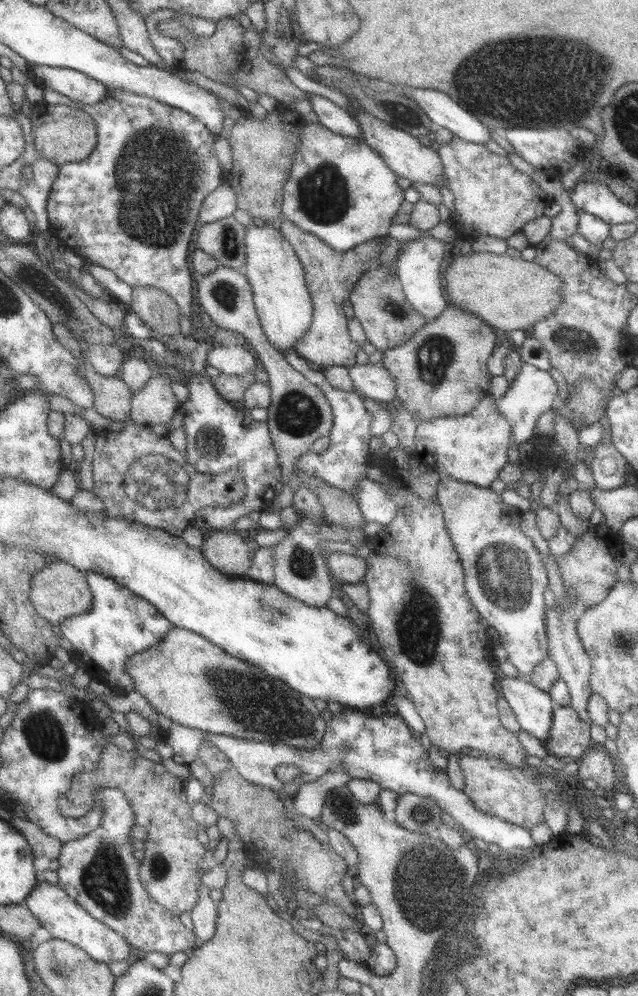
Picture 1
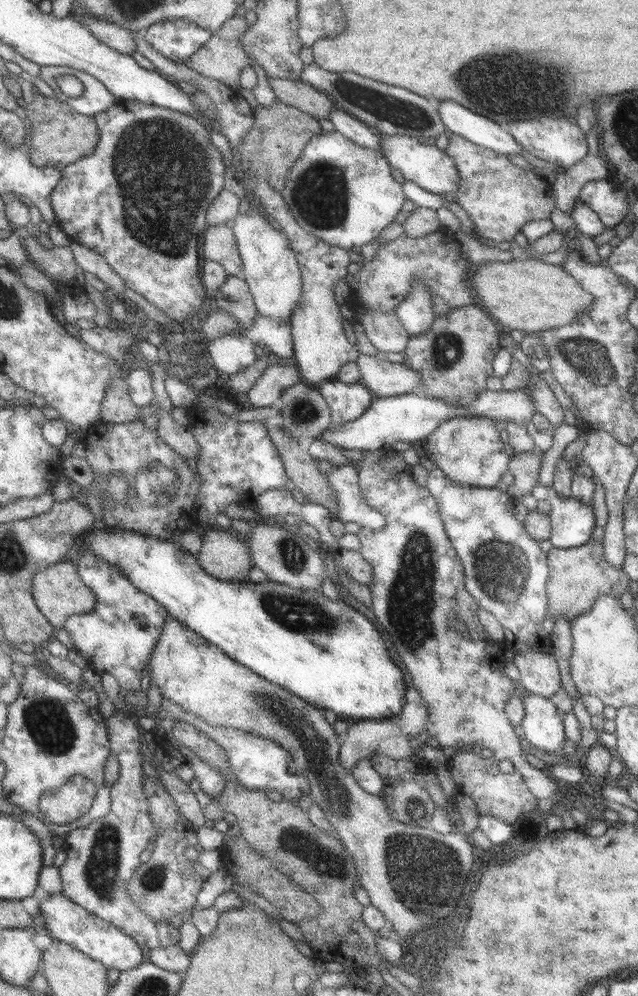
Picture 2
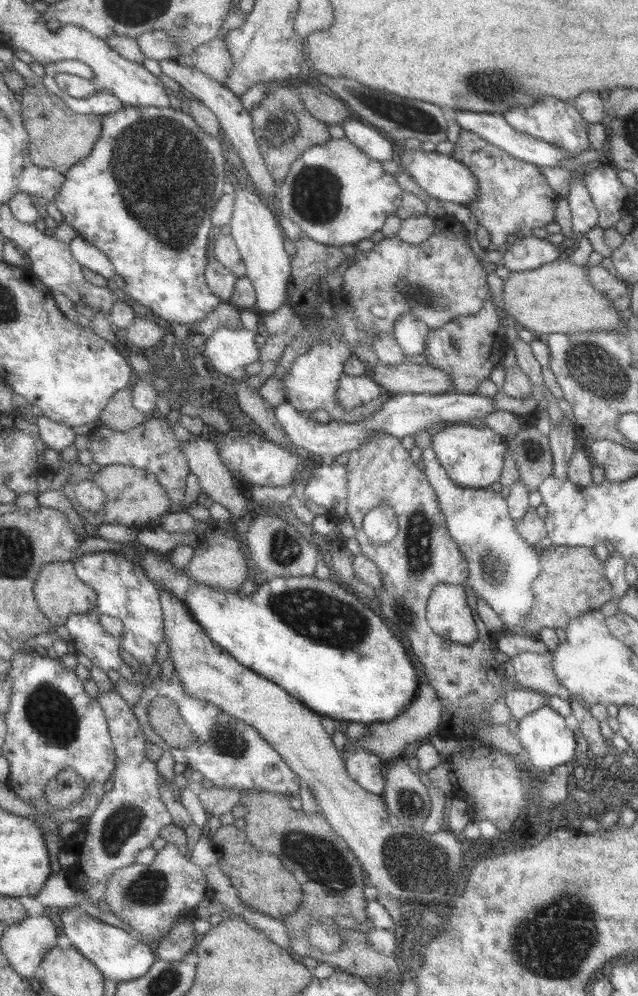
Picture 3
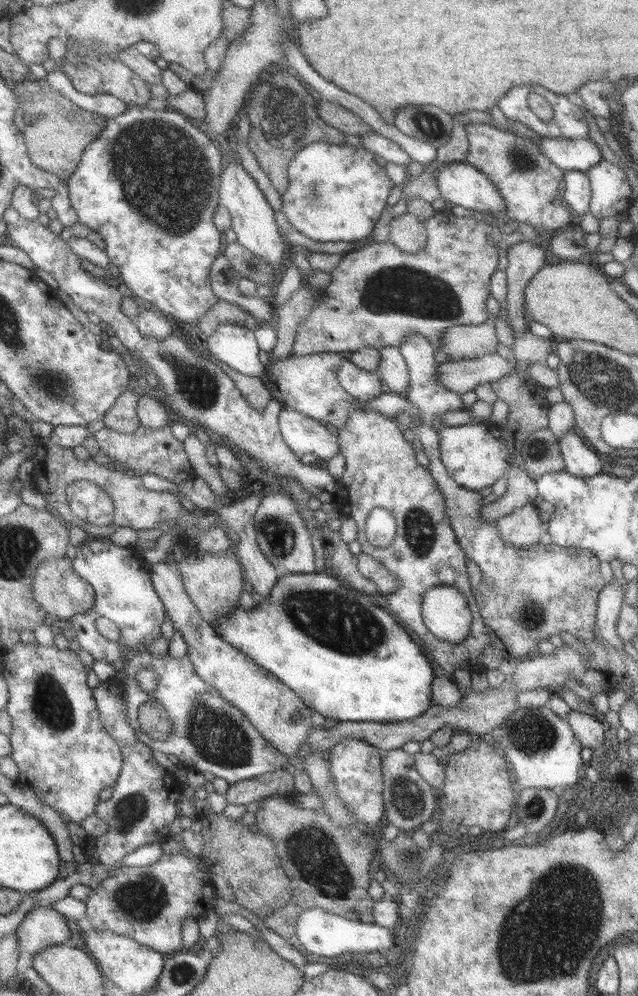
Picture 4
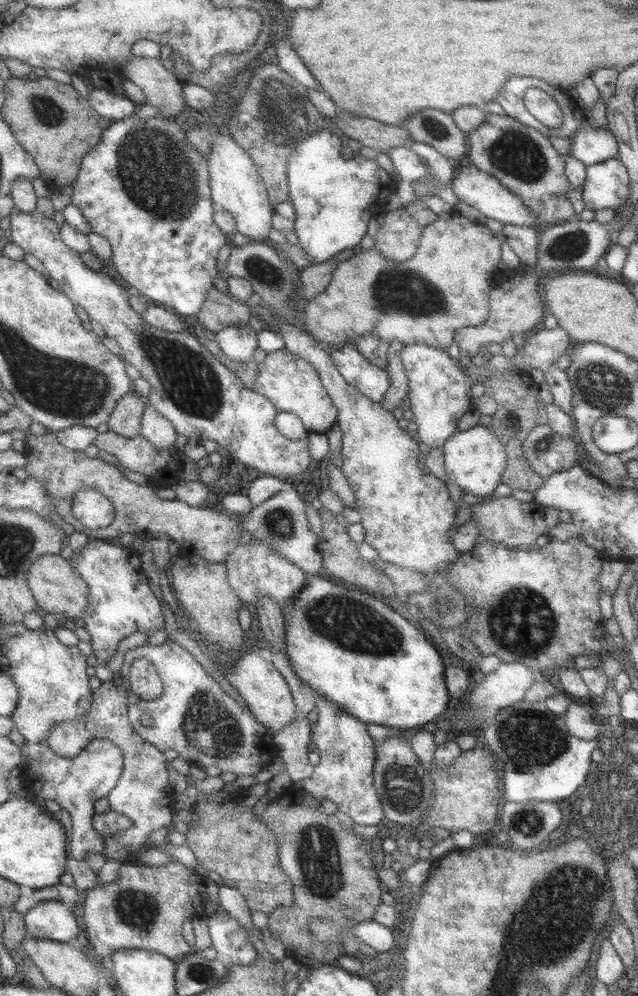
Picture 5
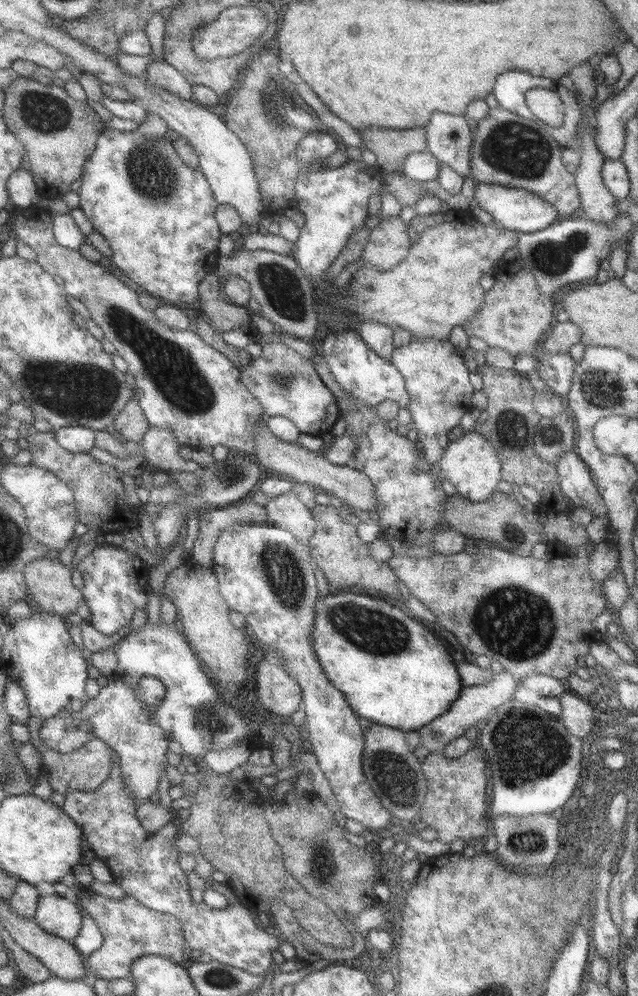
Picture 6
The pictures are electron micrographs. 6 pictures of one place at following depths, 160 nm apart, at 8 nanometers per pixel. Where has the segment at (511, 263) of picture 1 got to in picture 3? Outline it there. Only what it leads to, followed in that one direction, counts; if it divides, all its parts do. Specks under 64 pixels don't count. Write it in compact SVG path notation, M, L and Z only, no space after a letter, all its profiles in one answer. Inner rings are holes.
M569 261L550 262L535 270L502 272L502 302L504 312L511 314L517 327L528 329L537 337L550 334L612 331L622 327L619 313L587 278L586 265L577 266Z

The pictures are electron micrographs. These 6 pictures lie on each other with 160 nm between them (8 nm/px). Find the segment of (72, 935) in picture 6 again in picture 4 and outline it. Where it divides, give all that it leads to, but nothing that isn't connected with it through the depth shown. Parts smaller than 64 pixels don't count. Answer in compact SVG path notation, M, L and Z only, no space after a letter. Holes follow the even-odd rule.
M52 907L35 908L26 915L16 933L21 952L29 953L34 958L53 946L63 945L71 938L71 928L67 921L67 917Z

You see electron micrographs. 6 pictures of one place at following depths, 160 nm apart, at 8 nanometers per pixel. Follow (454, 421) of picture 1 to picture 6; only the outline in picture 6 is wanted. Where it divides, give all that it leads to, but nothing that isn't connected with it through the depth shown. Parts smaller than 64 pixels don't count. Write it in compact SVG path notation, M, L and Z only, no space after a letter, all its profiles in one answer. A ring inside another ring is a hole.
M475 429L450 443L438 468L443 477L455 486L459 495L474 502L485 502L498 492L499 482L503 481L502 467L503 462L497 450Z

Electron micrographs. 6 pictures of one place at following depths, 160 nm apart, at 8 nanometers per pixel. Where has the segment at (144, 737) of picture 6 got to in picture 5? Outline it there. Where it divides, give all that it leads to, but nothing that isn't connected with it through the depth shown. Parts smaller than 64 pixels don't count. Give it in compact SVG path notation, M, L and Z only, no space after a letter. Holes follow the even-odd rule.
M137 659L132 666L133 692L142 700L150 701L163 696L163 679L158 668L149 659ZM117 675L109 682L101 682L101 685L94 690L94 705L85 712L85 715L69 721L69 723L59 723L50 734L50 745L57 753L65 758L75 758L83 752L83 747L91 740L111 739L117 743L124 752L124 771L118 785L109 793L108 802L110 808L118 814L124 814L132 821L132 826L126 831L121 831L115 838L114 834L106 836L106 856L120 861L122 864L128 862L132 856L138 856L142 848L149 847L149 837L158 830L163 830L166 826L172 826L177 820L176 811L173 806L175 802L175 792L169 782L169 761L165 758L159 747L147 742L133 730L129 722L129 706L127 706L127 688L123 684L123 678Z

